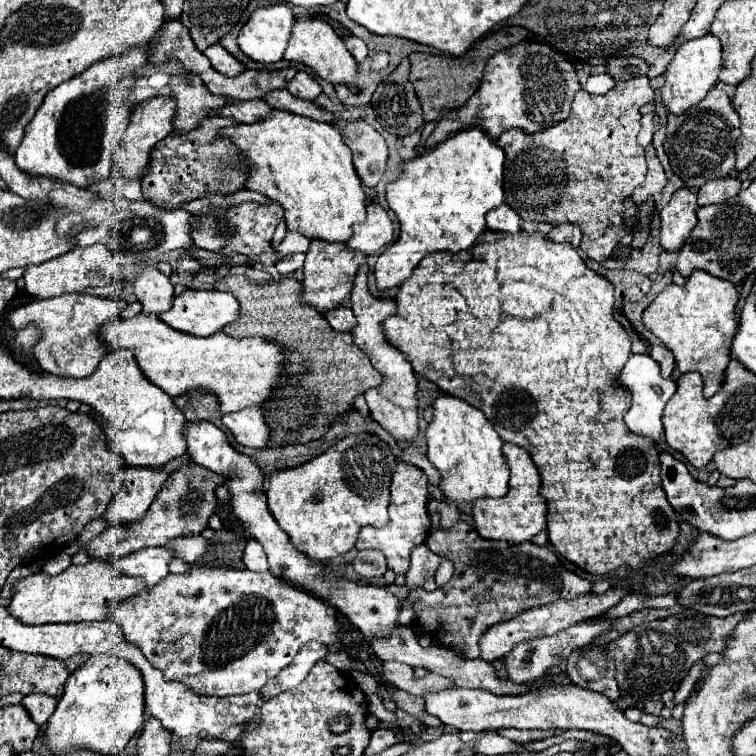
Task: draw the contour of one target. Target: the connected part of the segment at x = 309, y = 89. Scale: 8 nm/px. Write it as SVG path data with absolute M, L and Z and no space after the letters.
M304 71L296 73L296 77L288 83L286 87L292 95L296 95L298 99L308 99L308 101L314 101L320 93L322 93L322 87Z

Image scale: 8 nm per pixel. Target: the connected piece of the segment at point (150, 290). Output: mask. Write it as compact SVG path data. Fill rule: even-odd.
M148 265L136 273L134 295L144 307L142 313L160 315L168 311L168 307L172 307L174 287L162 271L158 271L154 265Z

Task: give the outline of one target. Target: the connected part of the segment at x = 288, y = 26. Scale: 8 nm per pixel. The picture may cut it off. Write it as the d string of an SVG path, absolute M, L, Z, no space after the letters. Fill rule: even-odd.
M286 3L256 9L238 35L240 51L258 63L282 59L294 25L294 13Z

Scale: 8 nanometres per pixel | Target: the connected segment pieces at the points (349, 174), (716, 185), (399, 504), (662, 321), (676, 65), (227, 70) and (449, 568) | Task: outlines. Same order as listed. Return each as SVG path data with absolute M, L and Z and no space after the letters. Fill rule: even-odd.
M272 109L254 125L226 127L220 137L228 137L244 157L248 175L244 187L284 207L288 231L298 231L312 241L344 243L352 237L352 225L366 219L366 195L336 125Z
M726 177L726 179L714 179L704 183L698 191L698 205L714 205L722 203L740 191L740 181L736 177Z
M400 461L390 485L390 505L388 505L390 521L382 529L364 527L358 535L356 549L378 549L386 555L390 569L394 569L396 573L406 573L410 567L410 551L416 545L424 543L430 533L430 517L426 511L426 501L428 501L426 485L428 479L424 471Z
M694 271L686 285L668 285L644 311L644 325L650 329L672 353L680 373L698 371L704 381L704 397L712 397L724 381L724 371L730 363L732 335L736 335L736 305L738 291L730 281Z
M712 33L700 39L684 41L682 47L676 49L674 59L670 61L664 73L666 85L662 87L662 103L666 105L666 109L674 115L680 115L682 111L700 103L706 97L706 93L718 83L720 67L722 67L722 49L720 49L720 41Z
M212 45L204 51L204 55L210 59L212 67L222 73L222 75L228 75L228 77L236 77L244 71L244 65L238 63L222 45Z
M442 557L440 567L438 567L438 571L436 571L436 577L434 577L434 579L436 579L436 585L438 585L438 587L444 587L444 585L450 581L452 573L454 573L454 565L452 565L448 559Z

